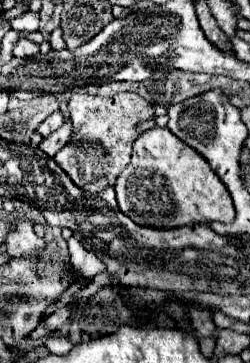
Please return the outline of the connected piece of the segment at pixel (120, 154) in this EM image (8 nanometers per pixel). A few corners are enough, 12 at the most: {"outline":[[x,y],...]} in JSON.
{"outline":[[74,93],[54,161],[98,193],[130,163],[152,103]]}

